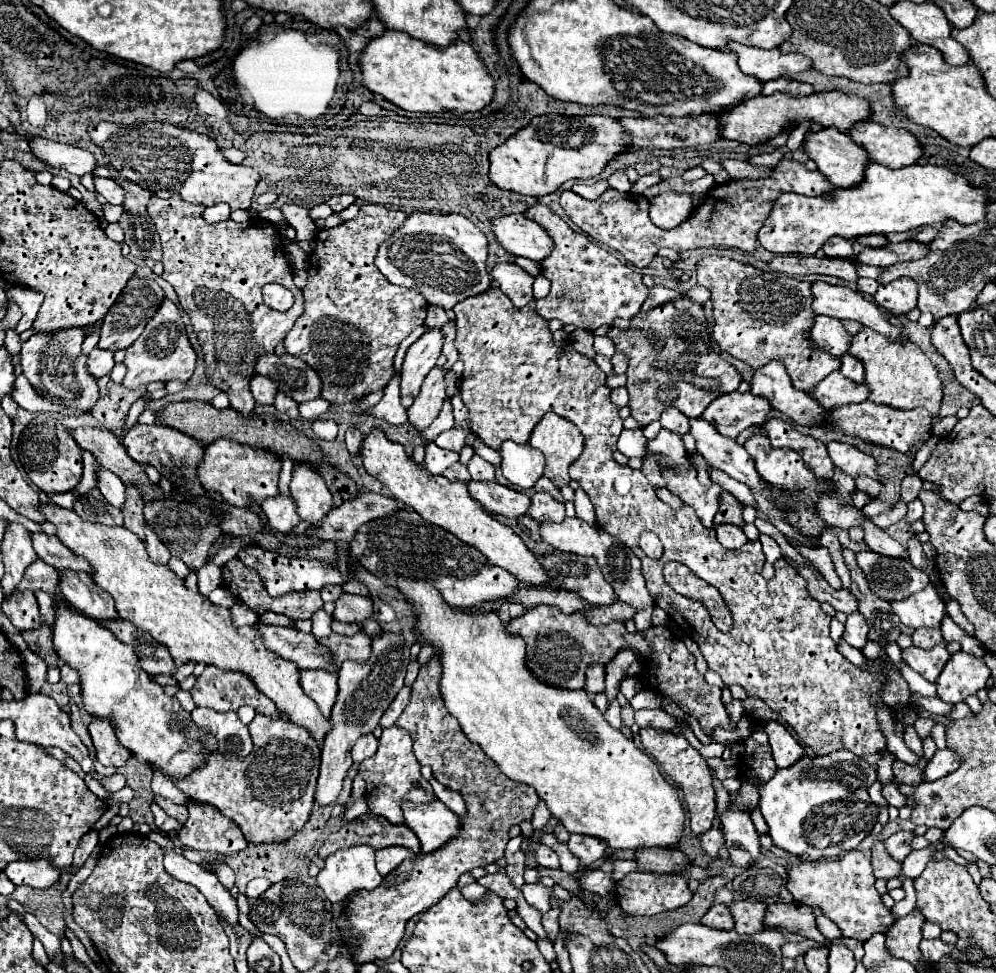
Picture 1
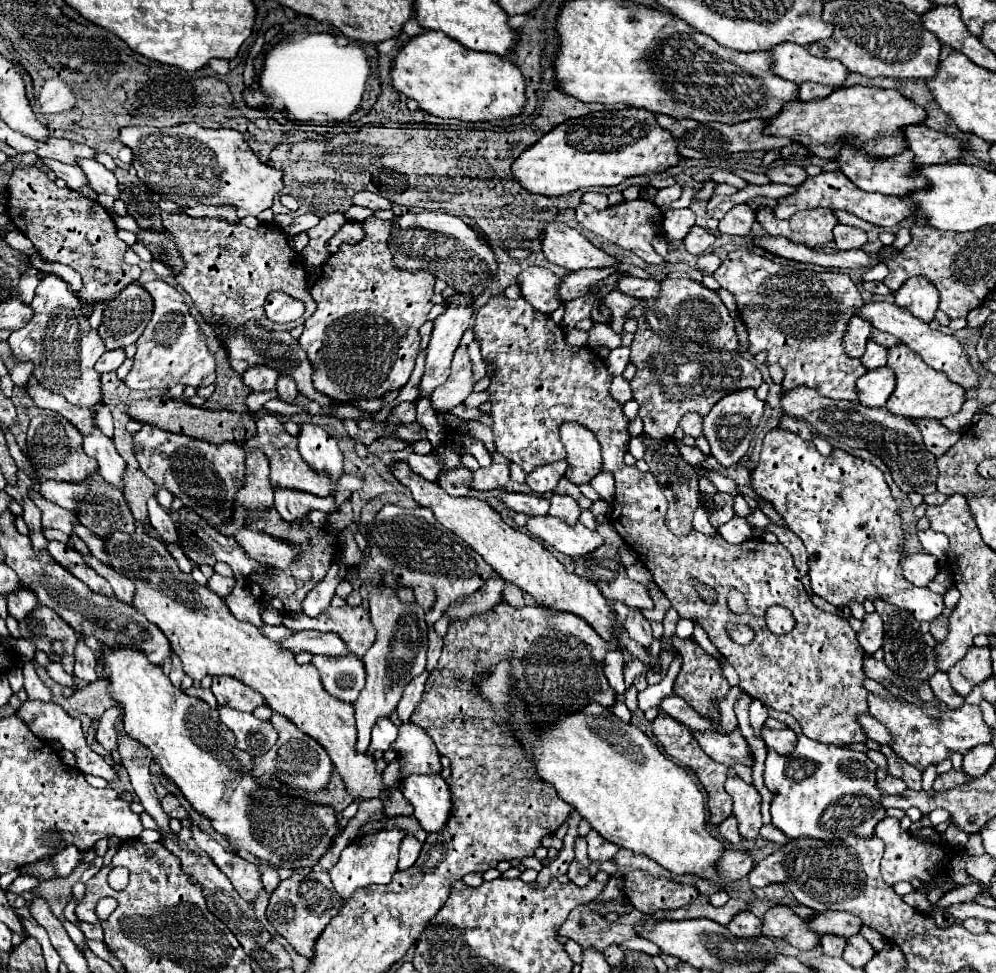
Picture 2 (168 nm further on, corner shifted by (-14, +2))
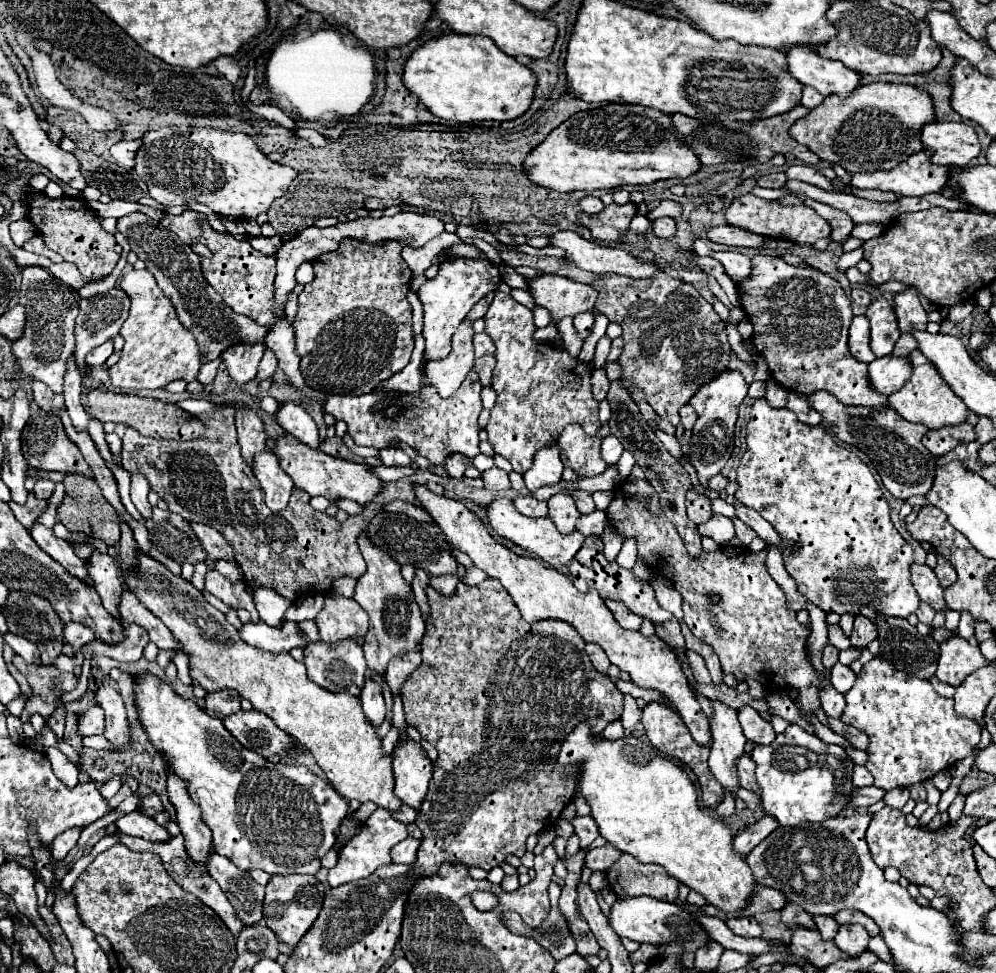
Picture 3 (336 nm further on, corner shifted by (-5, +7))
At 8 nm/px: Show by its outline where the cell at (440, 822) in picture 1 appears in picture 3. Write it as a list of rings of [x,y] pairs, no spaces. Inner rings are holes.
[[[408,740],[404,744],[404,750],[400,748],[394,754],[394,778],[396,788],[394,794],[414,810],[418,810],[428,794],[428,784],[432,780],[432,762],[414,740]]]

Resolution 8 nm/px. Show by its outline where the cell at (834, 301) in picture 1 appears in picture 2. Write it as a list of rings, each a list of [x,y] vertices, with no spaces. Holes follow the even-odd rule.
[[[869,303],[863,309],[859,309],[857,315],[867,317],[867,321],[871,321],[875,329],[887,331],[887,333],[899,337],[907,347],[911,347],[915,353],[919,353],[929,367],[933,367],[937,371],[943,371],[953,383],[961,385],[963,389],[977,389],[979,387],[979,373],[975,373],[971,369],[965,349],[961,347],[961,343],[953,335],[933,331],[927,323],[913,317],[907,309],[901,309],[901,307],[891,305],[891,303]]]

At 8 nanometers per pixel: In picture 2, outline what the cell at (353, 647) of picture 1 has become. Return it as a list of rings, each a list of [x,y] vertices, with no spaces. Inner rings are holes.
[[[299,631],[293,633],[291,637],[279,641],[281,649],[287,649],[291,653],[321,653],[321,655],[343,655],[347,653],[347,647],[343,645],[343,641],[339,641],[339,637],[335,637],[335,633],[319,633],[319,631]]]

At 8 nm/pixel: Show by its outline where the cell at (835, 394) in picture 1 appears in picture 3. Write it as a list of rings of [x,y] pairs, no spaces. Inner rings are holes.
[[[876,358],[868,364],[868,380],[878,394],[888,396],[902,388],[902,384],[910,378],[910,362],[906,358]]]

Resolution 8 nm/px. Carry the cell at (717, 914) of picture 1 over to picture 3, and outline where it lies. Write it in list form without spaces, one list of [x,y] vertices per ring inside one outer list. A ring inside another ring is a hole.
[[[742,916],[742,918],[730,918],[726,920],[726,926],[744,938],[754,938],[754,936],[762,936],[762,928],[760,924],[752,918],[752,916]]]

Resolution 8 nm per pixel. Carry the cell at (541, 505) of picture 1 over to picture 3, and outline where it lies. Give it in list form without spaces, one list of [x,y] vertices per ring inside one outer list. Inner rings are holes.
[[[558,492],[548,500],[548,518],[556,524],[562,534],[570,534],[576,526],[580,512],[576,510],[574,498],[570,494]]]

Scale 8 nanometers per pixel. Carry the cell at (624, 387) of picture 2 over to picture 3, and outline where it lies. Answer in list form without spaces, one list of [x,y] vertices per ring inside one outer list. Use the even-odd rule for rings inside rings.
[[[594,370],[594,374],[592,374],[592,390],[594,390],[594,398],[602,402],[602,400],[606,398],[608,388],[610,388],[610,380],[606,378],[604,370]]]

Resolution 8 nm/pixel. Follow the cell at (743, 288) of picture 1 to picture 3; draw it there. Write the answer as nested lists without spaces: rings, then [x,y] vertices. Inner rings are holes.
[[[758,254],[752,258],[750,276],[736,282],[736,288],[740,294],[740,308],[754,326],[752,344],[758,350],[758,354],[766,358],[770,376],[778,384],[804,396],[816,390],[828,390],[842,404],[848,406],[886,406],[886,396],[876,394],[868,382],[866,364],[858,362],[848,352],[848,326],[854,314],[850,308],[850,298],[846,296],[838,280],[812,266],[792,266],[784,262],[780,256]]]

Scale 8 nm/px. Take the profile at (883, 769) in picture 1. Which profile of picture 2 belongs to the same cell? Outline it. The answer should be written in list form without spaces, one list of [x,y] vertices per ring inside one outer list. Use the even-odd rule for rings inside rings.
[[[863,713],[861,717],[857,717],[857,721],[859,721],[859,725],[865,729],[865,735],[867,735],[869,739],[873,739],[873,741],[877,741],[877,743],[881,743],[881,745],[891,745],[891,735],[889,735],[889,731],[887,731],[885,725],[881,725],[875,717]]]

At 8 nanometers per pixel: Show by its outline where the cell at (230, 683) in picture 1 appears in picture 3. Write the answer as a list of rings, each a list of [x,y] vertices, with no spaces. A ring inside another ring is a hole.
[[[224,688],[222,692],[210,692],[210,694],[206,694],[204,710],[210,716],[224,718],[224,716],[240,710],[240,696],[238,696],[238,692],[230,690],[230,688]]]

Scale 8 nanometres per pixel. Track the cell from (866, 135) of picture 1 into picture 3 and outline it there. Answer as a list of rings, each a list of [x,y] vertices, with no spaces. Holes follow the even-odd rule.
[[[930,122],[922,128],[920,136],[924,150],[934,152],[932,162],[944,166],[966,166],[980,154],[976,132],[964,122]]]

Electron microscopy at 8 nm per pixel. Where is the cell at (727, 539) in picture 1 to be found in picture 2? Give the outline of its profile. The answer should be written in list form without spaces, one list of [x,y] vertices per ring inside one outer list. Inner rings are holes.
[[[733,517],[729,523],[721,525],[717,531],[727,543],[735,543],[735,545],[751,539],[751,527],[743,517]]]

